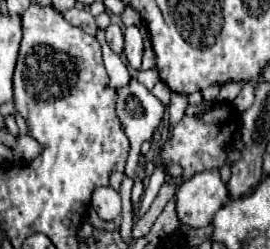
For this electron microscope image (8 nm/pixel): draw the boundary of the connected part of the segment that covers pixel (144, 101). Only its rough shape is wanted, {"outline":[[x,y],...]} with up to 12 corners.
{"outline":[[136,79],[116,89],[116,115],[130,139],[126,175],[134,177],[140,145],[164,105]]}

